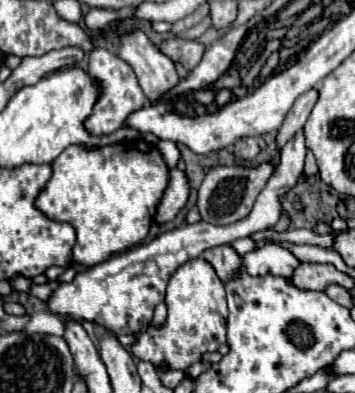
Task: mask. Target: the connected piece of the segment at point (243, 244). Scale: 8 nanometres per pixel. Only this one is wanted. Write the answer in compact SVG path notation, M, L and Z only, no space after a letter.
M239 239L239 241L233 241L233 243L231 243L231 247L233 247L241 257L259 249L259 245L257 245L253 239Z

